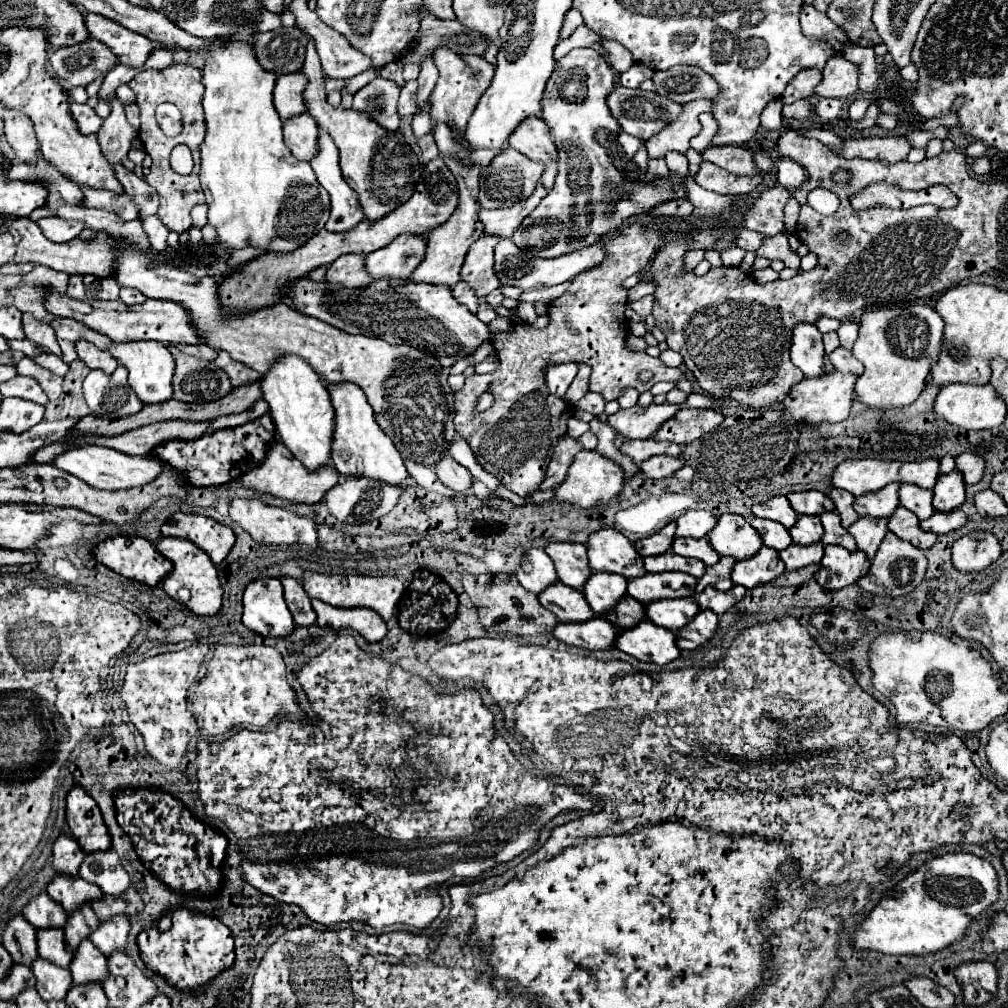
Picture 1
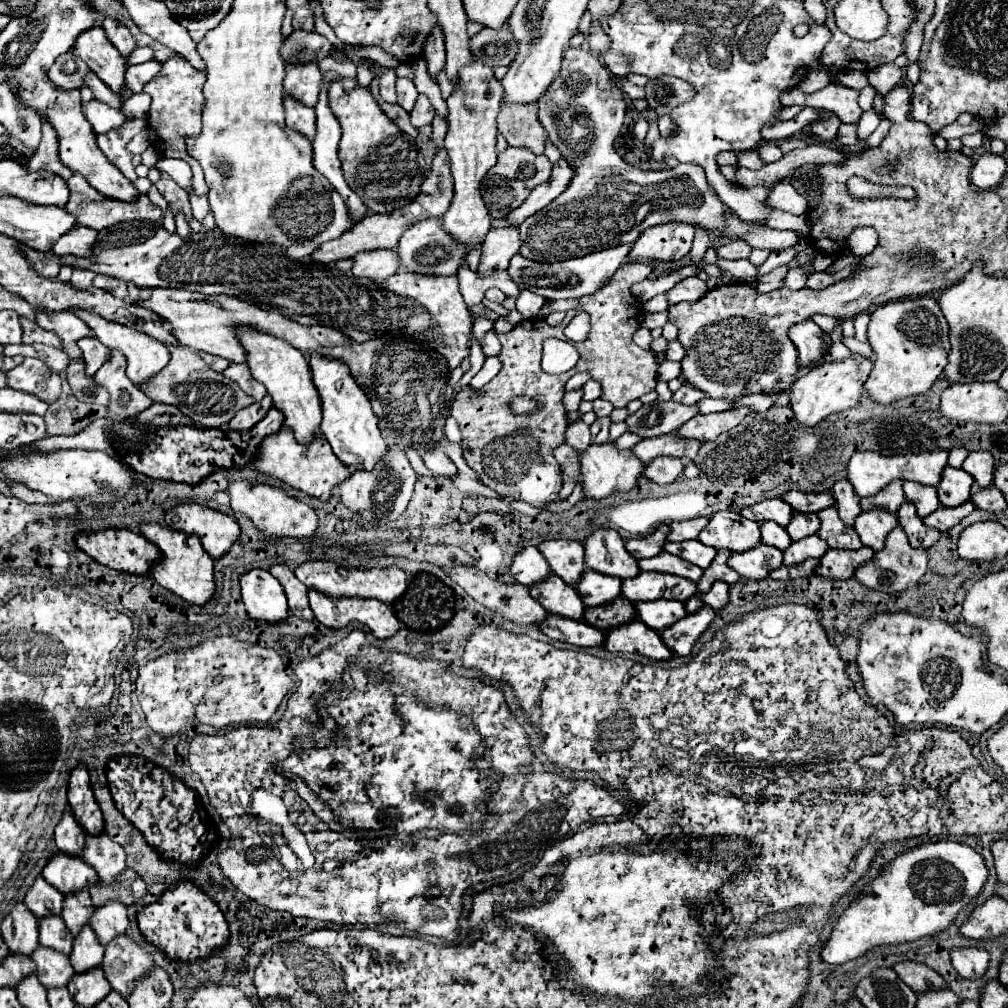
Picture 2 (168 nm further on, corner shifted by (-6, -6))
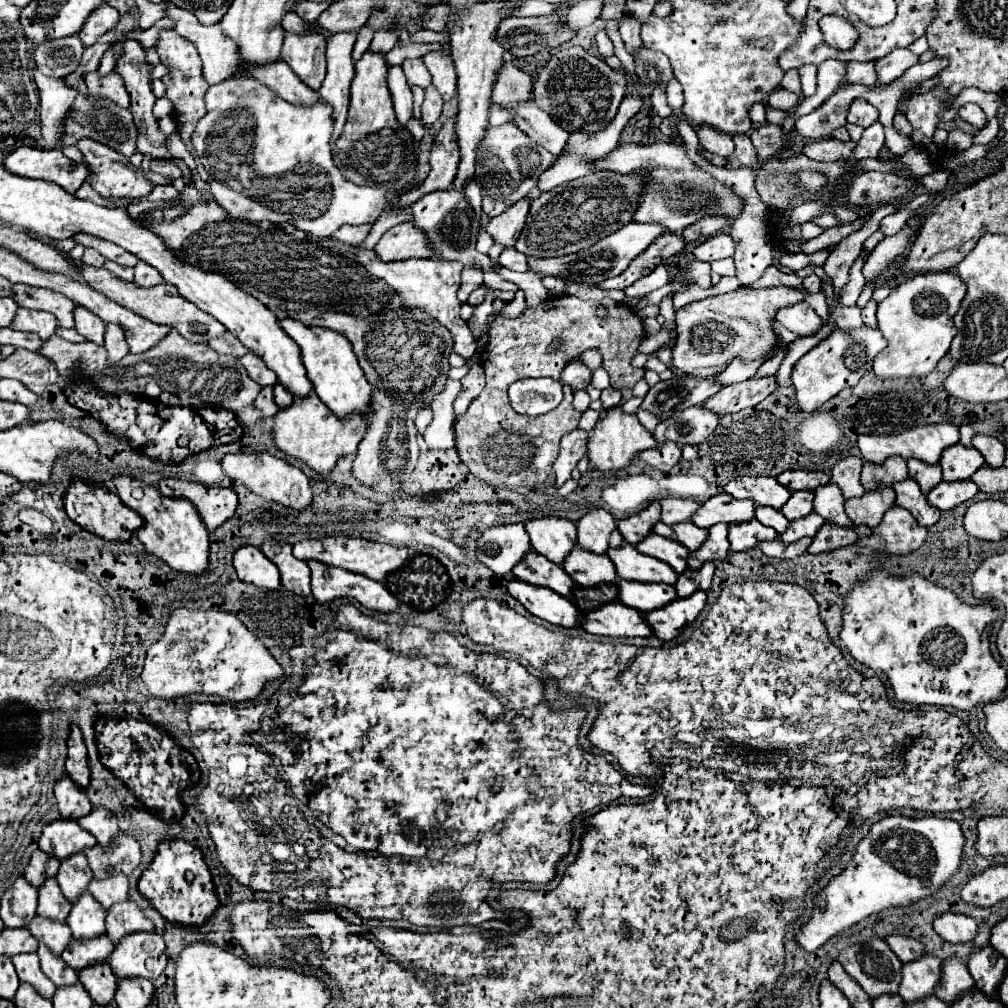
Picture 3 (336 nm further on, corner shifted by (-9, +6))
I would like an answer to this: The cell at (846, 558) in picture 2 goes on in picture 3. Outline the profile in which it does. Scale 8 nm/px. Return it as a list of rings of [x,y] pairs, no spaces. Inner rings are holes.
[[[824,523],[818,533],[812,539],[812,545],[808,547],[808,553],[824,553],[832,549],[846,547],[850,543],[856,543],[862,537],[868,537],[872,533],[866,525],[850,525],[850,527],[834,527],[834,523]]]

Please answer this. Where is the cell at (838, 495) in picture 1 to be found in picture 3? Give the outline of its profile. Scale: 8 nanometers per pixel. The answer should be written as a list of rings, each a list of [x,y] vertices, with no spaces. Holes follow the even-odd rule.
[[[844,457],[832,467],[830,479],[842,489],[846,499],[862,497],[866,491],[860,483],[860,471],[862,471],[862,459],[860,457]]]

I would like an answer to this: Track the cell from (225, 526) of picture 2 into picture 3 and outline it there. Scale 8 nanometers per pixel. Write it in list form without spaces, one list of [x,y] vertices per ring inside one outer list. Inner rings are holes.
[[[170,477],[170,479],[162,479],[158,489],[166,497],[184,497],[192,501],[208,531],[214,531],[218,525],[230,519],[238,505],[236,493],[226,487],[206,487],[202,483]]]

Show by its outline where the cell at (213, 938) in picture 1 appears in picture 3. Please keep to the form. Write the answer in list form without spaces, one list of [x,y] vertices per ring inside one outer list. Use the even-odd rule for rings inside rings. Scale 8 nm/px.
[[[168,839],[162,847],[158,847],[158,855],[138,881],[138,889],[164,919],[180,925],[202,925],[220,905],[202,853],[182,839]]]

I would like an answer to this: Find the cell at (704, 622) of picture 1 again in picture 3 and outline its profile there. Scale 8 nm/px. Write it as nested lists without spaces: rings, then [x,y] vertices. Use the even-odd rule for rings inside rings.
[[[698,591],[686,599],[674,599],[674,603],[654,611],[646,613],[646,623],[650,623],[650,629],[658,639],[674,639],[682,627],[690,625],[696,615],[706,605],[706,593]]]

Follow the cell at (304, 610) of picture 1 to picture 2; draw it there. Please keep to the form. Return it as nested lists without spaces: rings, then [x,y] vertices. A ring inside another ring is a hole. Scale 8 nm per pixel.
[[[273,565],[269,569],[269,573],[283,585],[285,595],[289,599],[291,615],[295,615],[299,619],[313,619],[313,611],[311,611],[309,599],[307,599],[307,587],[303,587],[303,583],[293,575],[293,571],[285,565]]]

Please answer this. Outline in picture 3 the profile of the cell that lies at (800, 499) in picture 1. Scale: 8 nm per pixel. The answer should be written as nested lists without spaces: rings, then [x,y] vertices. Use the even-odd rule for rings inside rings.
[[[786,471],[782,475],[776,477],[780,485],[784,485],[790,491],[814,491],[820,485],[826,485],[830,481],[830,477],[822,471]]]

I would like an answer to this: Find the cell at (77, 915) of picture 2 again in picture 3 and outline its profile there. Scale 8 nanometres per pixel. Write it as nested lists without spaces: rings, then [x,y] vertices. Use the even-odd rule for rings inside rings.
[[[80,851],[78,855],[70,855],[70,859],[60,863],[56,881],[64,893],[64,897],[70,903],[76,903],[82,891],[86,891],[88,883],[92,879],[92,871],[86,863],[86,855]]]

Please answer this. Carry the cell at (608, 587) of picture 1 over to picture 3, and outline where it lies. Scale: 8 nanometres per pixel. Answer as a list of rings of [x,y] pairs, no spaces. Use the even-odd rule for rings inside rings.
[[[580,547],[570,551],[562,563],[562,569],[574,579],[576,585],[582,587],[596,587],[600,583],[616,581],[614,563],[610,563],[606,555],[594,555],[590,551],[582,551]]]

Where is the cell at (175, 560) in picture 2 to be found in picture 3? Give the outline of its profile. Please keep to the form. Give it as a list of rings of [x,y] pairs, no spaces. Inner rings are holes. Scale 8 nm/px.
[[[114,475],[114,485],[118,491],[118,497],[134,509],[142,519],[144,525],[138,529],[136,537],[144,545],[144,549],[158,559],[166,561],[170,567],[182,573],[198,575],[208,565],[208,531],[202,523],[196,507],[188,499],[166,499],[160,489],[142,483],[130,475]]]

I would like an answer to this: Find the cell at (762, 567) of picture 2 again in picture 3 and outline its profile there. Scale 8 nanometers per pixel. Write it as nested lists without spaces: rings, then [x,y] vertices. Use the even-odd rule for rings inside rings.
[[[750,519],[750,523],[730,523],[730,547],[732,551],[746,551],[758,545],[758,541],[776,539],[776,531],[758,523],[758,519]]]

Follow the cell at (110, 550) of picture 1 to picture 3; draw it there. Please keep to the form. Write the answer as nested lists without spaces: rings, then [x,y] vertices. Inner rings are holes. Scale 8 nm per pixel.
[[[82,479],[70,481],[70,487],[64,495],[64,507],[74,523],[108,541],[128,541],[142,527],[140,515],[126,507],[118,495],[110,493],[106,487],[90,487],[90,483],[82,483]]]

